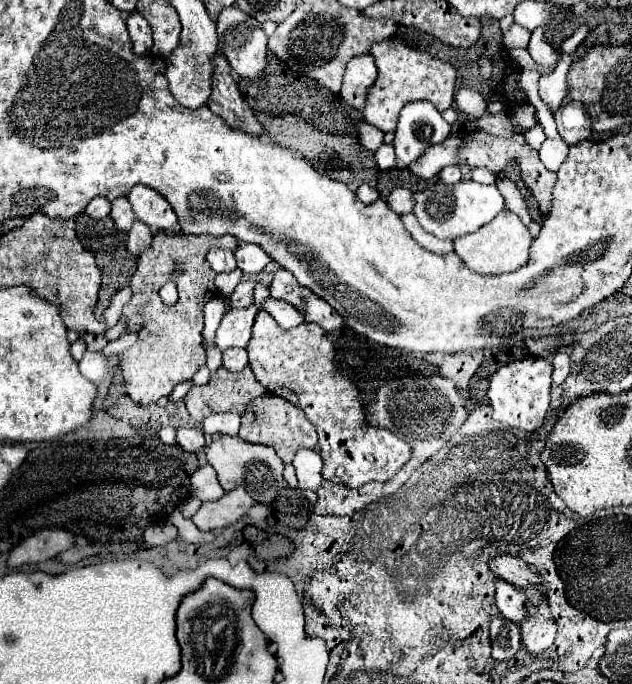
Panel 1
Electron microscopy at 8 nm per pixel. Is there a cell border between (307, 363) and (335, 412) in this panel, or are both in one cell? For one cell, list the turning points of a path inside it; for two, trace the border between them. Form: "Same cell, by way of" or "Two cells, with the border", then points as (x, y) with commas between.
Same cell, by way of (330, 385)

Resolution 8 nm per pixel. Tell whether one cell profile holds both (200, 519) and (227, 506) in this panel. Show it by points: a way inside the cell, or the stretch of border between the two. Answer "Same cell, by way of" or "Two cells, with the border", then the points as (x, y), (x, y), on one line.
Same cell, by way of (213, 514)

